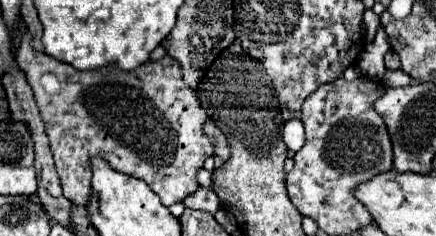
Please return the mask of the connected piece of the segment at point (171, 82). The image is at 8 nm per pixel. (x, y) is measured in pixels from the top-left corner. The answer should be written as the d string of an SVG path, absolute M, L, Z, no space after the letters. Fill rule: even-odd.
M24 28L20 44L16 46L16 62L34 90L34 98L50 138L50 150L54 154L60 184L70 202L88 202L88 194L92 192L92 156L102 156L114 170L144 180L150 190L160 196L164 206L184 202L186 196L198 190L200 184L196 174L204 160L214 156L214 148L202 130L208 114L184 84L182 70L176 66L174 58L164 56L160 62L146 62L130 72L116 66L76 70L68 64L56 62L44 52L36 52L32 48L32 34ZM44 74L54 74L58 78L58 92L48 94L42 88L40 80ZM110 130L124 130L124 136L120 132L120 138L114 138ZM126 132L128 144L124 144ZM146 158L156 158L156 166Z

